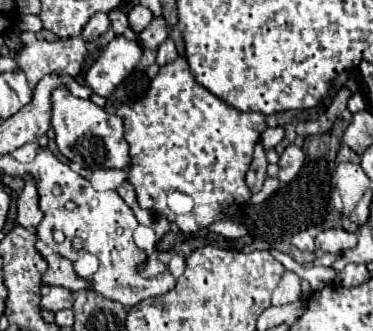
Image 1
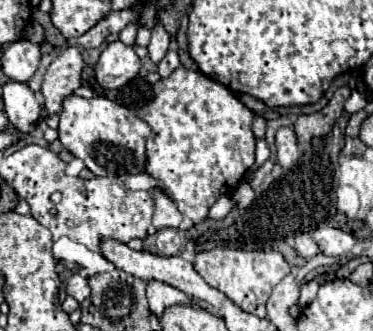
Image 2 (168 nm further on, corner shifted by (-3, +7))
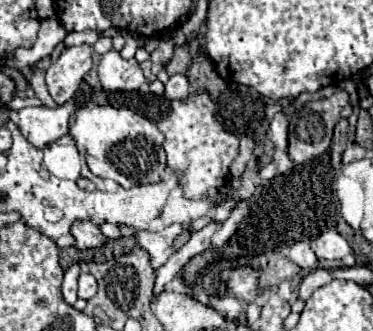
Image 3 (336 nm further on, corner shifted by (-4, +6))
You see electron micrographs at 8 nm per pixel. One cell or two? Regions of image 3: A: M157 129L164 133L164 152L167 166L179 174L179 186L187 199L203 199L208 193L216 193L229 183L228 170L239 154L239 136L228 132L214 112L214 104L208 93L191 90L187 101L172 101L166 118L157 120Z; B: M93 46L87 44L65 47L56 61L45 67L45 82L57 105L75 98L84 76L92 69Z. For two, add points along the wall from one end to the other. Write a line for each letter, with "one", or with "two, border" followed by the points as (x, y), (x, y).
A: one
B: one

